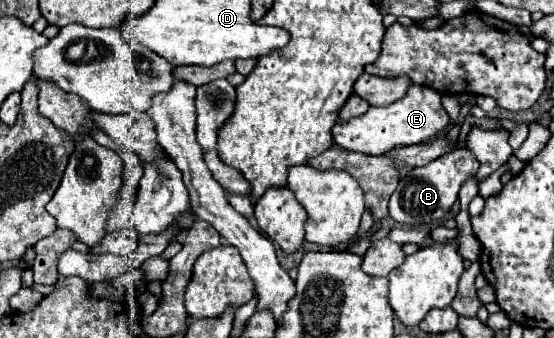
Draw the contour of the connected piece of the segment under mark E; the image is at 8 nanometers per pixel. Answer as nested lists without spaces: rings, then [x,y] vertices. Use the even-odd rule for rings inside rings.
[[[413,85],[403,99],[399,99],[387,107],[369,107],[369,111],[361,117],[355,117],[347,123],[339,121],[333,127],[333,139],[345,151],[355,151],[355,153],[363,153],[363,155],[383,155],[397,147],[429,141],[435,135],[439,135],[441,131],[445,131],[449,127],[449,123],[451,123],[451,119],[441,105],[441,95],[437,91],[433,91],[431,87]]]

